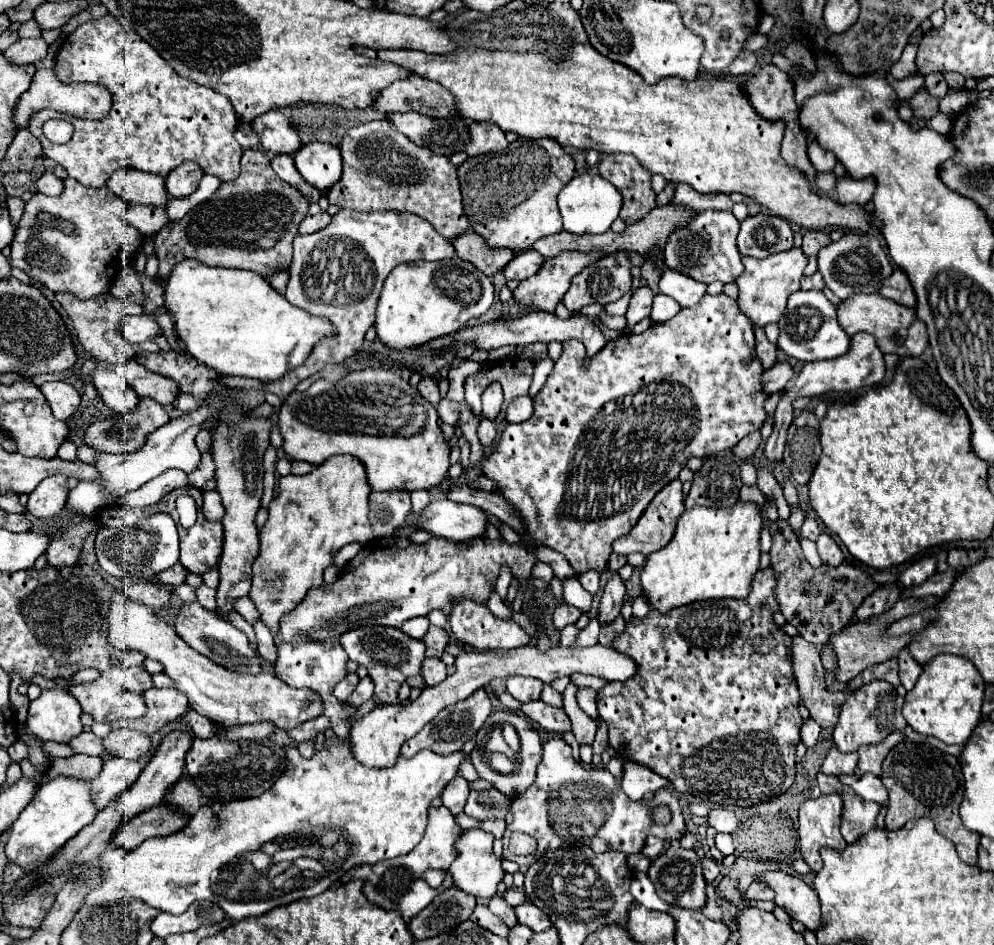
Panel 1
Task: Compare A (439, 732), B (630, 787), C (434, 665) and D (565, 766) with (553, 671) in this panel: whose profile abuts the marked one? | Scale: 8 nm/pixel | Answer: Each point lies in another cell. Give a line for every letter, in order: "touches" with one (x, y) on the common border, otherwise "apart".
A: touches (437, 714)
B: apart
C: touches (438, 683)
D: apart

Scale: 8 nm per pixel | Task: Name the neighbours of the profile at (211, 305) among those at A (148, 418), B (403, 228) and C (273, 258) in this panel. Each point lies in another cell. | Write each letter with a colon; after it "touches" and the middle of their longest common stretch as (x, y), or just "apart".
A: apart
B: touches (314, 345)
C: touches (214, 266)

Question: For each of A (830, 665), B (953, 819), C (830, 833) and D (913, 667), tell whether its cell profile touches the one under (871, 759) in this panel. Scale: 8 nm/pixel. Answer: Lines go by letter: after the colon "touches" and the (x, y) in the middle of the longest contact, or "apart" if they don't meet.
A: apart
B: touches (887, 754)
C: apart
D: apart

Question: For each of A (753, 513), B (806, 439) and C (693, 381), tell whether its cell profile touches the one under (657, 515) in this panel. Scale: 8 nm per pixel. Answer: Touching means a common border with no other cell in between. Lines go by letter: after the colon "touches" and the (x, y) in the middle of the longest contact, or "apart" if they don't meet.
A: touches (671, 538)
B: apart
C: touches (642, 513)

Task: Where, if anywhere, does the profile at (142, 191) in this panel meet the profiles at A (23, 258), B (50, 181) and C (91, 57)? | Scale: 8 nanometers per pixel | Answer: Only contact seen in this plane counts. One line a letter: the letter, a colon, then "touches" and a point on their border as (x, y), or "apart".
A: touches (116, 194)
B: apart
C: touches (137, 169)

